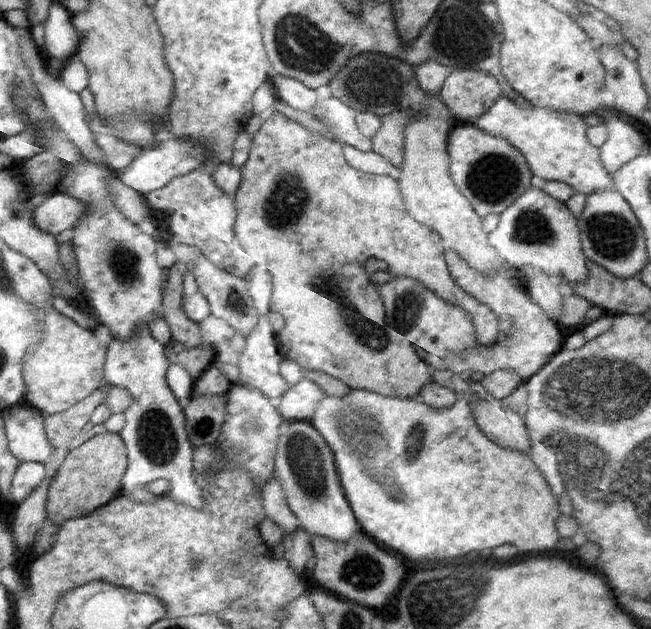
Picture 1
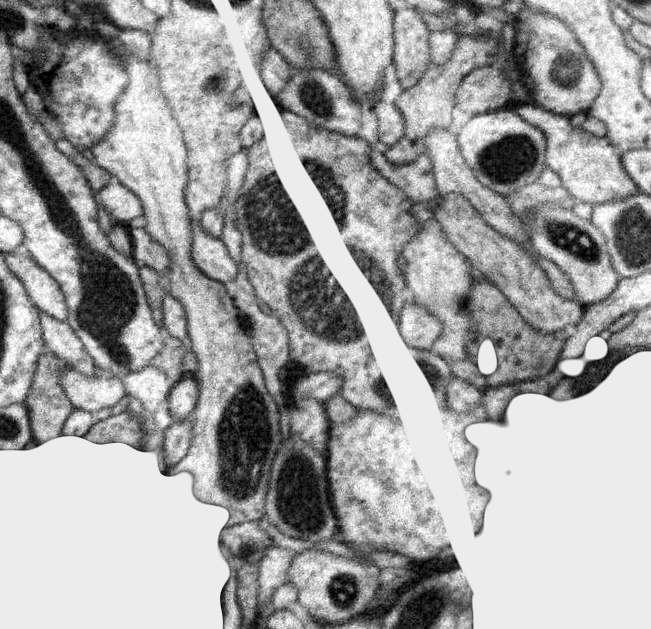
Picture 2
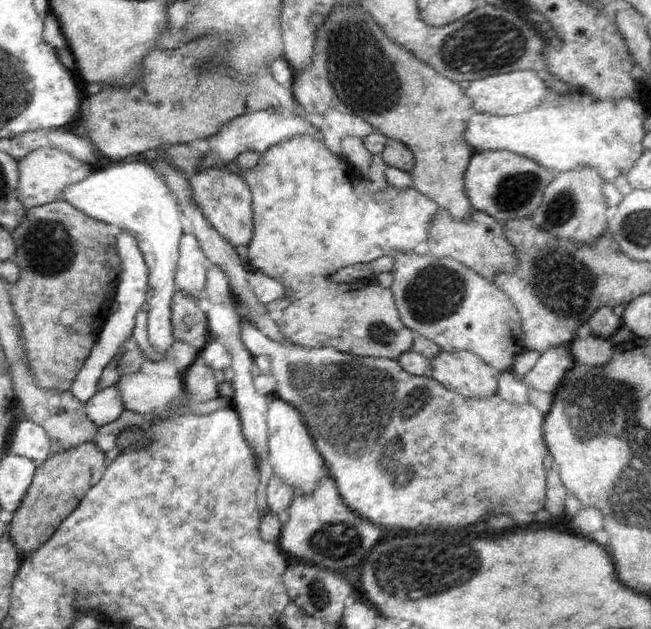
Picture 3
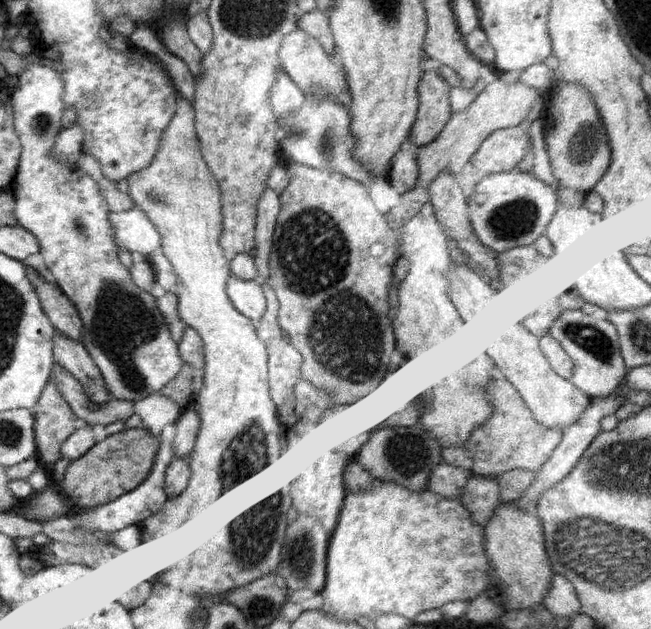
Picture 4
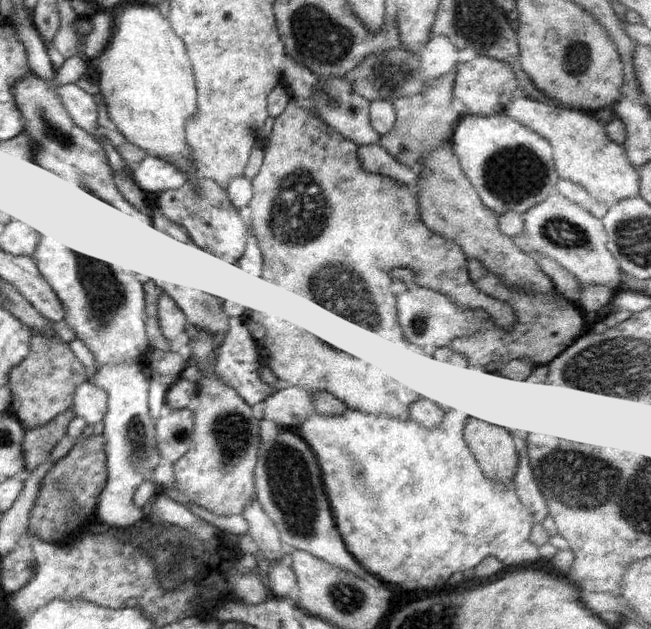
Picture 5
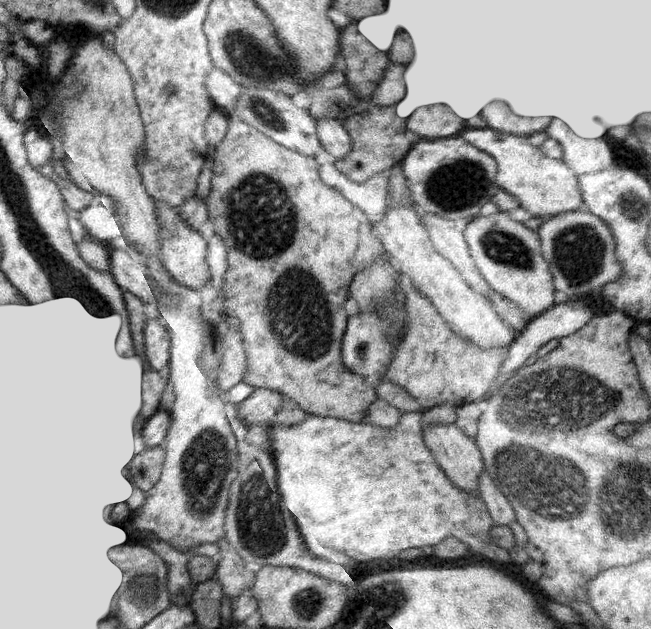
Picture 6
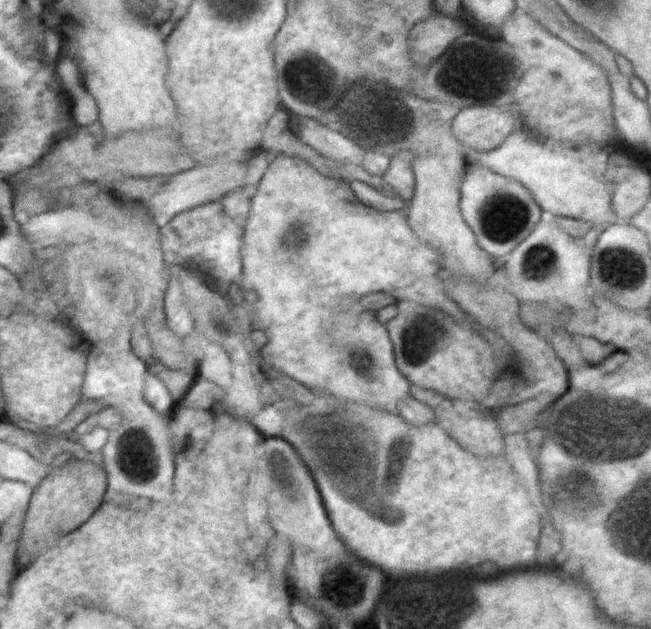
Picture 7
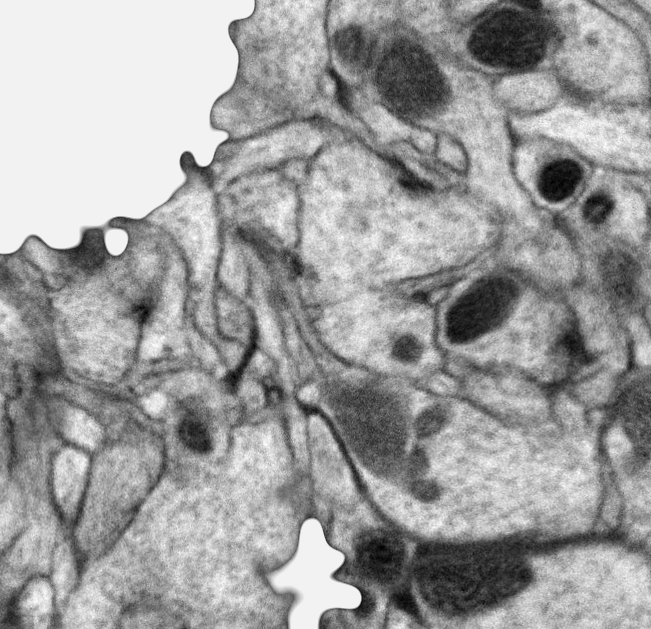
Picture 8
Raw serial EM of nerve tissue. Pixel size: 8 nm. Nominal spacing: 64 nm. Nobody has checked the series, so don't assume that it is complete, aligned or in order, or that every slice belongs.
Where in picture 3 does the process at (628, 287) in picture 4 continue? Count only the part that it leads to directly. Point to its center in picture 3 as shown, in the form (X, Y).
(569, 132)

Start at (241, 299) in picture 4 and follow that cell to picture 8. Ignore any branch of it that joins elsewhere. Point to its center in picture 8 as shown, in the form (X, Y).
(263, 204)

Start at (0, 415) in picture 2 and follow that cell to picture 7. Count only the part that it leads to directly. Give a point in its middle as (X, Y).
(9, 461)

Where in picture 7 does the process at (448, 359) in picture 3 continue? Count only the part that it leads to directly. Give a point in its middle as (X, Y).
(479, 432)

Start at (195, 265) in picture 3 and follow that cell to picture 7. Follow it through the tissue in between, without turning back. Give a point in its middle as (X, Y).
(180, 320)

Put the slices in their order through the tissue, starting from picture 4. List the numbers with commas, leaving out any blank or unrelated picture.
4, 2, 6, 5, 1, 7, 8, 3

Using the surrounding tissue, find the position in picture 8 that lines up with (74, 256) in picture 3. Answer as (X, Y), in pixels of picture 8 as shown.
(111, 261)

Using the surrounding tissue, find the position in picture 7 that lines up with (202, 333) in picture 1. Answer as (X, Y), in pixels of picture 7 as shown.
(184, 351)

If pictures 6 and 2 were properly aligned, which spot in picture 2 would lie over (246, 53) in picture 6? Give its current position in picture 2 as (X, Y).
(310, 45)

